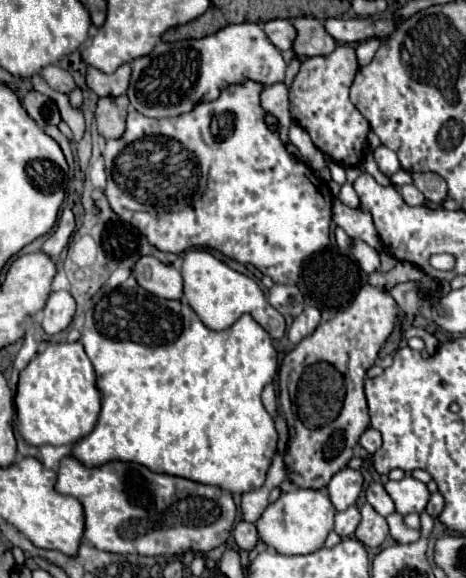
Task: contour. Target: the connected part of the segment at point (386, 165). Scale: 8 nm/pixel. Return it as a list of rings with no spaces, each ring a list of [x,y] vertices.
[[[380,145],[380,147],[376,147],[376,149],[372,151],[372,155],[374,155],[374,161],[376,161],[378,169],[380,169],[386,177],[394,175],[394,173],[400,169],[400,161],[398,161],[396,153],[390,151],[388,147]]]

